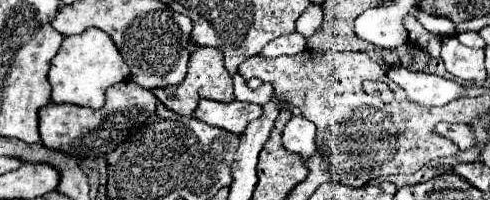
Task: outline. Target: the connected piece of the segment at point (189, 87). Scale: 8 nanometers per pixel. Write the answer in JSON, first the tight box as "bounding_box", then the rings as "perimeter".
{"bounding_box":[155,47,233,115],"perimeter":[[[197,47],[191,53],[191,63],[189,63],[189,71],[187,71],[187,79],[183,83],[179,83],[179,87],[161,87],[155,89],[157,99],[171,111],[179,113],[179,115],[193,115],[199,99],[213,99],[213,101],[233,101],[233,81],[231,75],[227,73],[225,65],[223,65],[223,51],[219,51],[217,47]]]}

